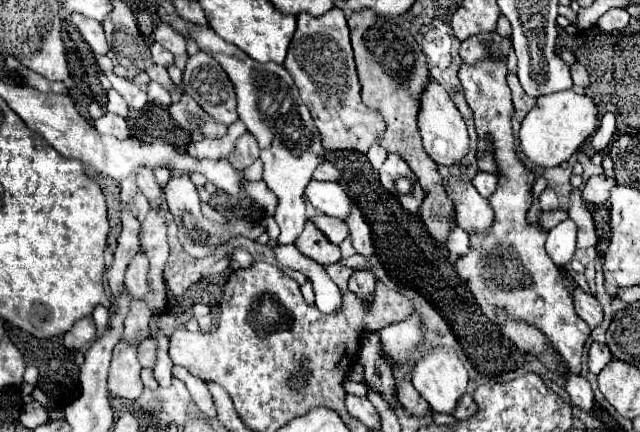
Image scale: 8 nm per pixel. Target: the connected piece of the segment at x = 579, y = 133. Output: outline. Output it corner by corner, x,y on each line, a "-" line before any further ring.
574,90
544,94
538,98
536,106
528,112
520,128
520,148
524,156
542,168
560,166
566,162
582,142
594,134
598,128
598,108
594,100
586,94
576,94

